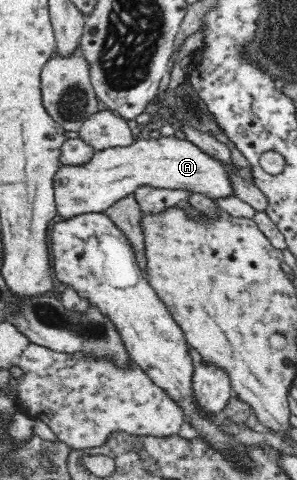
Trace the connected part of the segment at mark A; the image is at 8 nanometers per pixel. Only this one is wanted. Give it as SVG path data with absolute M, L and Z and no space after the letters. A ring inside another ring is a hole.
M177 137L134 140L131 145L95 150L93 157L83 165L60 163L54 175L56 213L64 220L82 213L101 213L116 201L143 186L171 190L189 190L212 200L234 196L229 184L229 170L209 157L189 140Z

